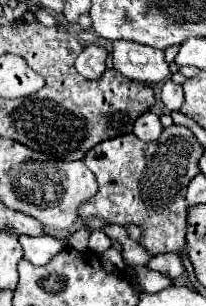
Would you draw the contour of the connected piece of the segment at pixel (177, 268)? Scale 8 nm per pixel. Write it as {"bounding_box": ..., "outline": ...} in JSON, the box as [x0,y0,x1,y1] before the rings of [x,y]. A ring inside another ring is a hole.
{"bounding_box":[147,253,185,279],"outline":[[[165,253],[165,255],[155,255],[149,259],[147,263],[147,269],[151,271],[161,271],[163,275],[167,275],[169,279],[175,279],[179,277],[185,269],[183,269],[183,263],[181,263],[181,257],[179,255],[173,255],[173,253]]]}

